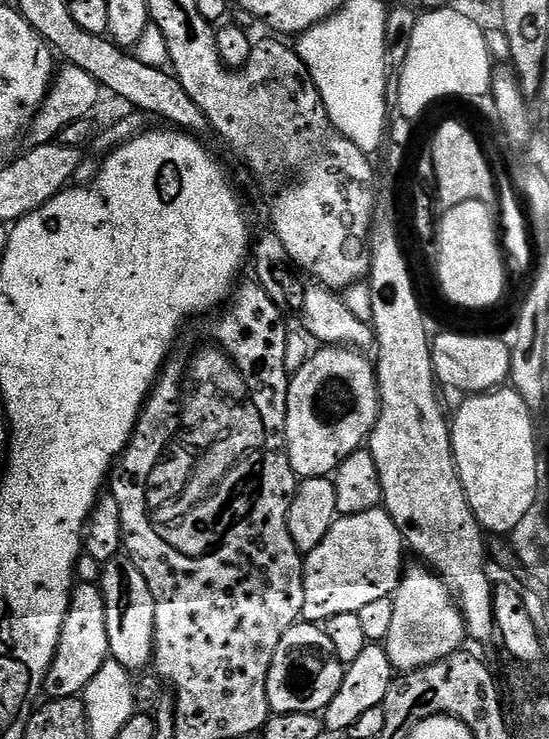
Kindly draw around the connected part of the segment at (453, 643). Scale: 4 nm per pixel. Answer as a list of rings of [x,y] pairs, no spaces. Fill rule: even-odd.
[[[427,566],[420,568],[403,569],[400,577],[400,585],[396,588],[392,596],[392,606],[394,608],[394,618],[390,621],[390,632],[382,641],[384,653],[388,655],[393,669],[401,673],[413,672],[416,668],[430,666],[442,658],[446,658],[452,652],[461,651],[463,640],[466,640],[464,631],[464,616],[461,615],[460,609],[457,608],[455,600],[452,599],[452,591],[449,590],[440,577]]]

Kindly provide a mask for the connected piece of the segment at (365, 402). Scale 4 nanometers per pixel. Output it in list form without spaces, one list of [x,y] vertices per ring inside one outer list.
[[[324,346],[313,351],[305,364],[291,373],[284,442],[288,461],[297,477],[331,477],[337,466],[362,448],[380,417],[376,370],[363,351],[347,346]]]

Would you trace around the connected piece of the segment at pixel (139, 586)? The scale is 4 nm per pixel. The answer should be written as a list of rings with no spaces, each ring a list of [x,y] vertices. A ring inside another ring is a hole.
[[[121,554],[115,560],[103,565],[102,575],[98,581],[104,601],[106,602],[106,638],[111,659],[117,660],[129,672],[139,673],[139,668],[148,668],[152,663],[152,643],[154,642],[154,598],[142,570],[134,566],[127,555]]]

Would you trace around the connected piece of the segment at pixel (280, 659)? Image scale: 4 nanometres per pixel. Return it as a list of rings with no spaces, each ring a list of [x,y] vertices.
[[[297,622],[282,634],[278,650],[270,662],[266,682],[268,706],[273,713],[298,714],[299,712],[323,713],[328,703],[342,686],[345,665],[340,663],[326,638],[323,627],[316,622]]]

